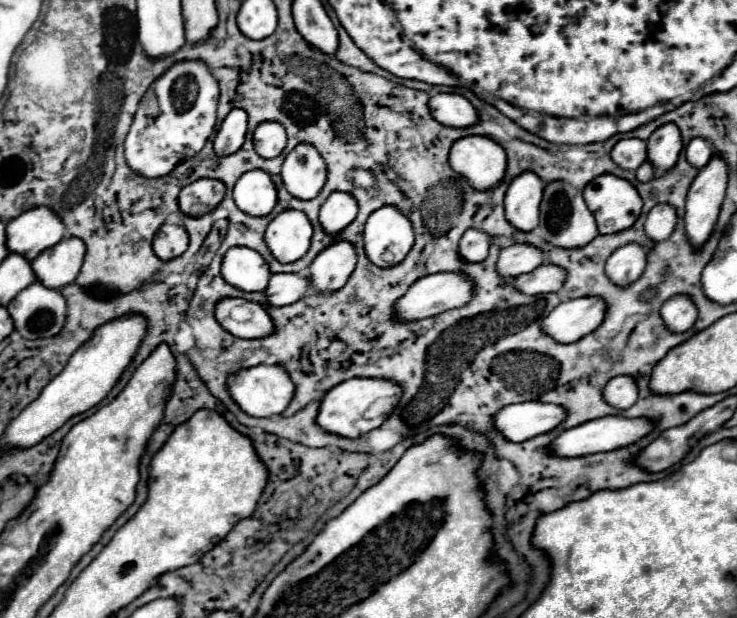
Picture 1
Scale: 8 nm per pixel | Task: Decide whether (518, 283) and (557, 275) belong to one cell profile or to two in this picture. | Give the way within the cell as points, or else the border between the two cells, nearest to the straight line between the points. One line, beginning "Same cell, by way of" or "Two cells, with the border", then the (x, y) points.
Same cell, by way of (537, 285)

